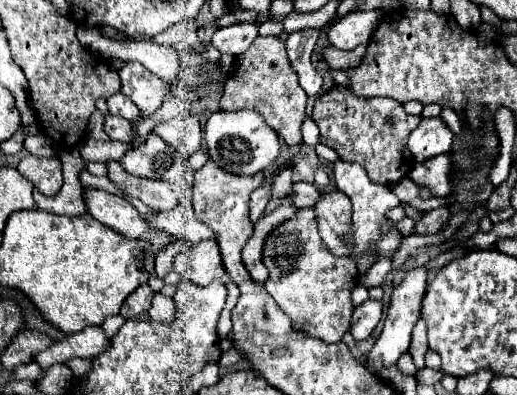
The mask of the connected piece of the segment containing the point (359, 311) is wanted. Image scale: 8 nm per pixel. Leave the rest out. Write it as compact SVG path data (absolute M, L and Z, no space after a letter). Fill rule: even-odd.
M367 299L365 303L357 305L353 309L353 319L351 319L351 335L361 341L361 339L367 339L371 335L371 331L375 329L375 325L379 323L383 315L383 303L381 301L373 301L373 299Z

